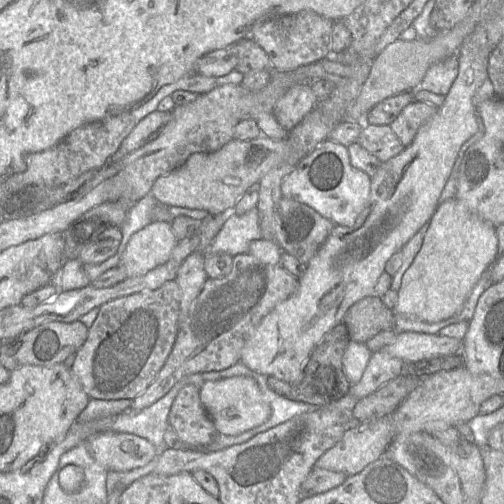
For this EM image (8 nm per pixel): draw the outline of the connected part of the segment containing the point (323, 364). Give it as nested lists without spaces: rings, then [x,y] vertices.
[[[343,323],[332,328],[311,353],[305,368],[304,377],[298,384],[291,384],[276,377],[268,376],[267,384],[276,394],[293,401],[305,402],[313,407],[324,407],[339,400],[350,390],[350,383],[344,372],[342,358],[349,343],[349,335]]]

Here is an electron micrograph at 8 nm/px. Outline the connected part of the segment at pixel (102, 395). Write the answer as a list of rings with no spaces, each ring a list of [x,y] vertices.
[[[175,280],[157,289],[110,300],[99,307],[84,344],[75,353],[71,371],[92,399],[135,399],[154,381],[176,340],[180,289]]]

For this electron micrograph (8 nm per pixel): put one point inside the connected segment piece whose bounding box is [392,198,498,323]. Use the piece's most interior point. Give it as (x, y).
(458, 247)

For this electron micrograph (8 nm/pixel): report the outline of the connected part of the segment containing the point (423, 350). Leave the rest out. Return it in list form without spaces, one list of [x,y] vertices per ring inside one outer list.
[[[419,332],[397,334],[395,341],[383,350],[406,363],[438,356],[460,354],[463,340]]]

